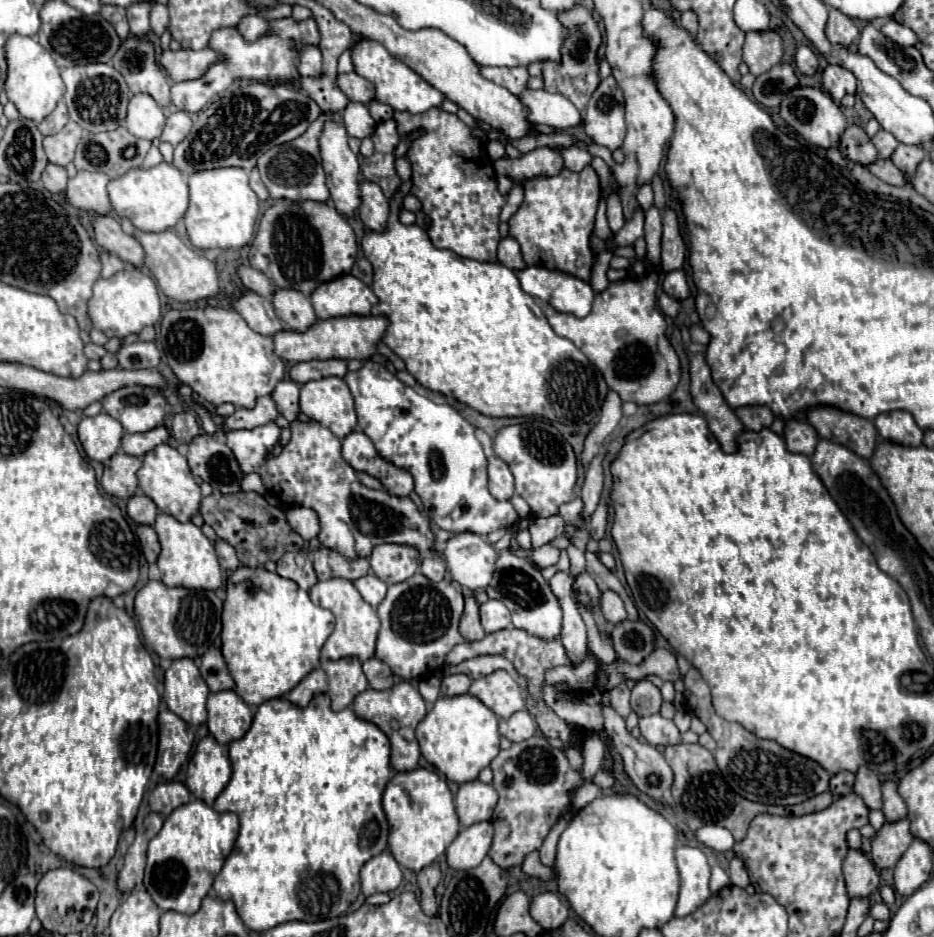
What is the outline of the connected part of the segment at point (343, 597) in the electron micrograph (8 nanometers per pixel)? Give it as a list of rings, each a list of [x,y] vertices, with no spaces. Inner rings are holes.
[[[327,579],[317,581],[311,589],[311,601],[325,609],[329,609],[335,615],[335,631],[329,635],[329,639],[323,645],[323,657],[325,659],[343,659],[343,657],[357,657],[361,661],[367,661],[375,655],[375,641],[379,633],[379,617],[377,611],[363,601],[355,585],[347,579]]]

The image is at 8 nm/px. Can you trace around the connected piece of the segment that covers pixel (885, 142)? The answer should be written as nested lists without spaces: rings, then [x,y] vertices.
[[[879,129],[877,135],[871,141],[873,141],[873,145],[877,147],[877,151],[883,159],[887,159],[893,153],[893,149],[899,145],[899,141],[891,133],[887,133],[885,129]]]

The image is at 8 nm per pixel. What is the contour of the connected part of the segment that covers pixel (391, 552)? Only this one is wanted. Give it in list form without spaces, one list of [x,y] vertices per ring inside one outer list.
[[[377,545],[369,557],[371,569],[387,585],[413,577],[421,565],[421,553],[407,545]]]

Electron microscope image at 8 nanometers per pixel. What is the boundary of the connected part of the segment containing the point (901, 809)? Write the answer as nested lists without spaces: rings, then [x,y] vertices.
[[[885,783],[883,785],[883,809],[881,811],[883,811],[885,819],[887,819],[887,823],[907,819],[907,807],[905,807],[901,795],[897,793],[895,783]]]

